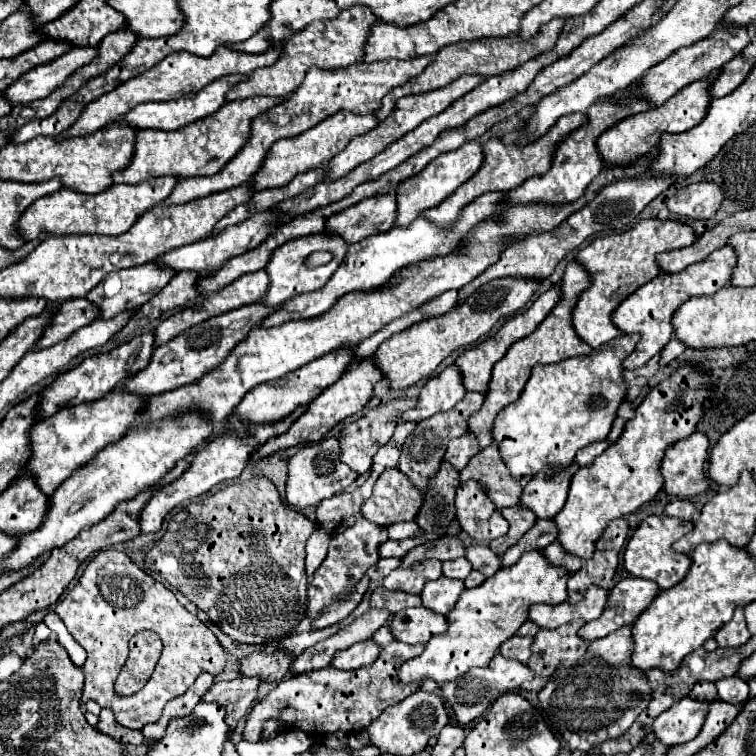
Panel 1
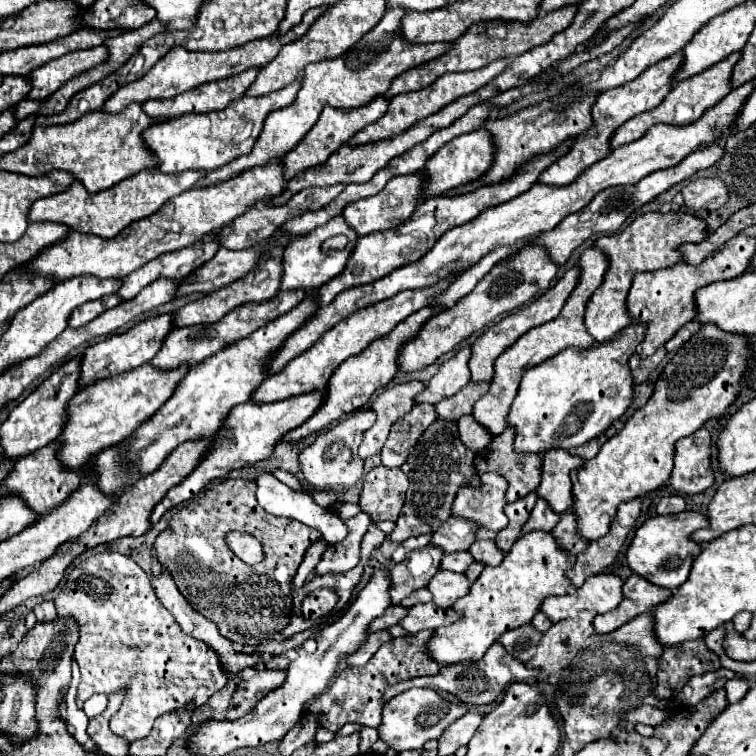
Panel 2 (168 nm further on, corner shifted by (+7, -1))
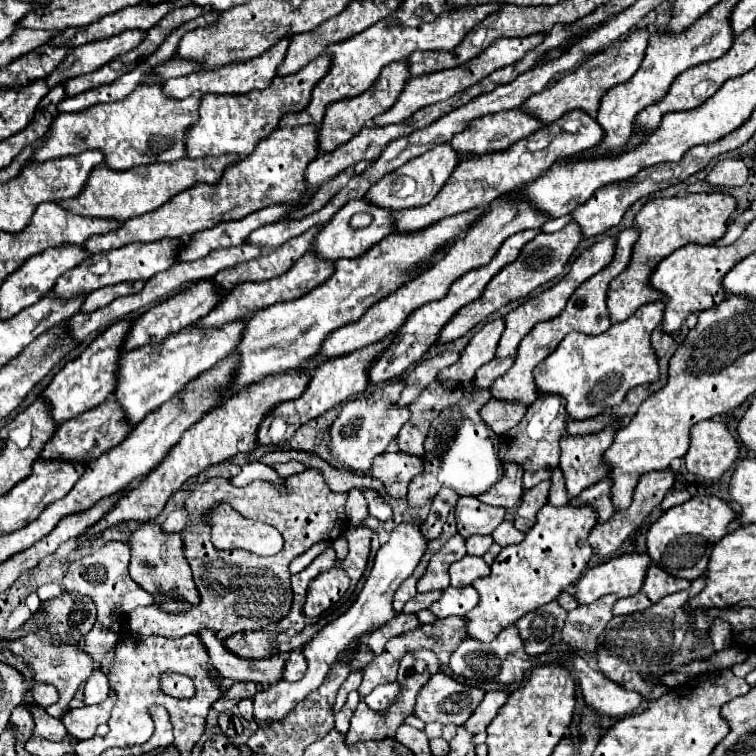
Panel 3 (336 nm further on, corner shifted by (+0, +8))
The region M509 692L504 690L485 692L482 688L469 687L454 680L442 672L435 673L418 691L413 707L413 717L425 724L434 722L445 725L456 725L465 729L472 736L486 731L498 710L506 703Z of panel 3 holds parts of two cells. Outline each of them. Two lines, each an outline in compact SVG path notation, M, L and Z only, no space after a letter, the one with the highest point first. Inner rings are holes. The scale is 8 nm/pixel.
M438 672L430 677L429 681L418 691L413 707L413 717L425 724L438 722L442 726L452 724L460 727L474 713L484 695L485 691L482 688L469 687L467 684L464 685L464 683L454 680L449 675Z
M506 690L485 692L481 703L460 728L465 729L472 736L480 731L486 731L498 710L506 703L508 694Z

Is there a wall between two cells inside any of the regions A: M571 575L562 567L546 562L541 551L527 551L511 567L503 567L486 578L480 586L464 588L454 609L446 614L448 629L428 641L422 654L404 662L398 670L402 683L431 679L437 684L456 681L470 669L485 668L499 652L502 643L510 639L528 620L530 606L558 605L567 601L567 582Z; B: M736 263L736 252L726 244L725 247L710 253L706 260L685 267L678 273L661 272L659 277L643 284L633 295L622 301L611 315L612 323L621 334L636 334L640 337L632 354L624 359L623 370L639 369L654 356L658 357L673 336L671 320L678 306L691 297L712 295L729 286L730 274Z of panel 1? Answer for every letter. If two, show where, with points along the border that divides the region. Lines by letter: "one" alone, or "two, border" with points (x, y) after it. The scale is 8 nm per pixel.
A: one
B: one

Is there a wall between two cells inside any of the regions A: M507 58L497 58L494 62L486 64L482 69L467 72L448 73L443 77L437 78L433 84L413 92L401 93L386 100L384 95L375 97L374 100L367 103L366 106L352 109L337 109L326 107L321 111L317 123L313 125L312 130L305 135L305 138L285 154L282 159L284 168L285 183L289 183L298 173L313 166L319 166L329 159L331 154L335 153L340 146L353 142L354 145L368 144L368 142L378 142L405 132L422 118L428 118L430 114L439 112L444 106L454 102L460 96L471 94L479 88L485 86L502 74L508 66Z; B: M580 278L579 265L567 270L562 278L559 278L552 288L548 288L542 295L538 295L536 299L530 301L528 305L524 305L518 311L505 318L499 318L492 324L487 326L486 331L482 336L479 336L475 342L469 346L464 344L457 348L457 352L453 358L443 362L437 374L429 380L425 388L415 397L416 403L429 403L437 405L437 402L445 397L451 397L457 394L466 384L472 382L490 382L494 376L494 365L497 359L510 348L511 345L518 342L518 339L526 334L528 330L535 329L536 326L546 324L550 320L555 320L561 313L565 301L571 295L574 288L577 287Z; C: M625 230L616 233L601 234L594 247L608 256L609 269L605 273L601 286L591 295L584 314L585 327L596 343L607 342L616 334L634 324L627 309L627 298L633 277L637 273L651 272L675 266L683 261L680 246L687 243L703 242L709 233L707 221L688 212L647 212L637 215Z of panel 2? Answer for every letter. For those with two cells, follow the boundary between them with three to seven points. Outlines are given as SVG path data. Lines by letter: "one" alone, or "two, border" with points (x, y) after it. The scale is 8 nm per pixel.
A: two, border (389, 101), (383, 115), (365, 125), (353, 137), (353, 141)
B: two, border (472, 345), (468, 361), (471, 380)
C: one

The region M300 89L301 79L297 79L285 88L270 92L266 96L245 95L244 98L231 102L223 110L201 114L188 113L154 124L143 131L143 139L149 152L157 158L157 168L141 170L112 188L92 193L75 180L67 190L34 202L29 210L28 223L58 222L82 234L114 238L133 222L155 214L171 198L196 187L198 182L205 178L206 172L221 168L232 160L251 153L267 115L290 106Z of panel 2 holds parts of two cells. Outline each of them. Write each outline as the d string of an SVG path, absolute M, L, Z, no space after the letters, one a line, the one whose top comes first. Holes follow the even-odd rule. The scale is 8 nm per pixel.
M297 79L285 88L270 92L266 96L245 95L244 98L231 102L223 110L201 114L188 113L148 127L143 131L143 139L149 152L157 158L157 172L208 172L251 153L267 115L290 106L300 89L301 79Z
M152 168L141 170L141 172L121 180L112 188L92 193L75 180L67 190L34 202L29 210L28 223L58 222L58 224L68 226L70 230L82 232L82 234L107 239L114 238L133 222L155 214L171 198L196 187L205 176L206 172L196 172L196 170L186 173L160 173L157 172L157 168Z

